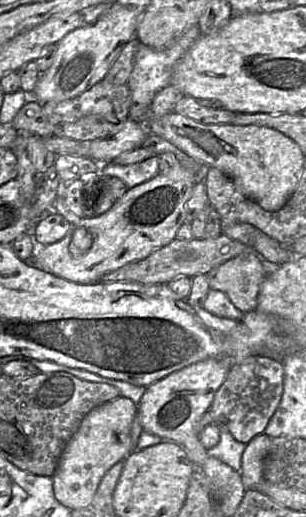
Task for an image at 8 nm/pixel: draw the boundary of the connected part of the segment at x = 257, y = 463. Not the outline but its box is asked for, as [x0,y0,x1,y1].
[240,434,271,488]

